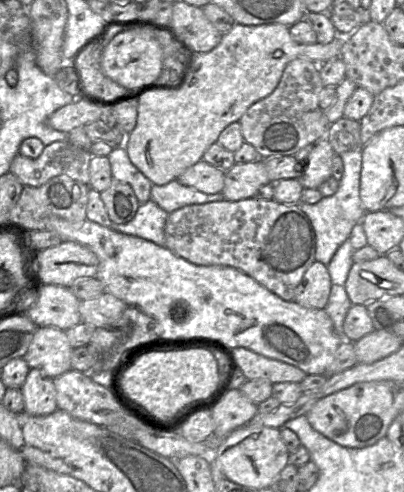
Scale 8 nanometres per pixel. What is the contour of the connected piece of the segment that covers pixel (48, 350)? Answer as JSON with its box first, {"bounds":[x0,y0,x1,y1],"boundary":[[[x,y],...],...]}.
{"bounds":[22,327,73,378],"boundary":[[[39,327],[22,358],[30,369],[39,369],[47,377],[55,378],[72,370],[73,349],[65,331],[54,327]]]}

